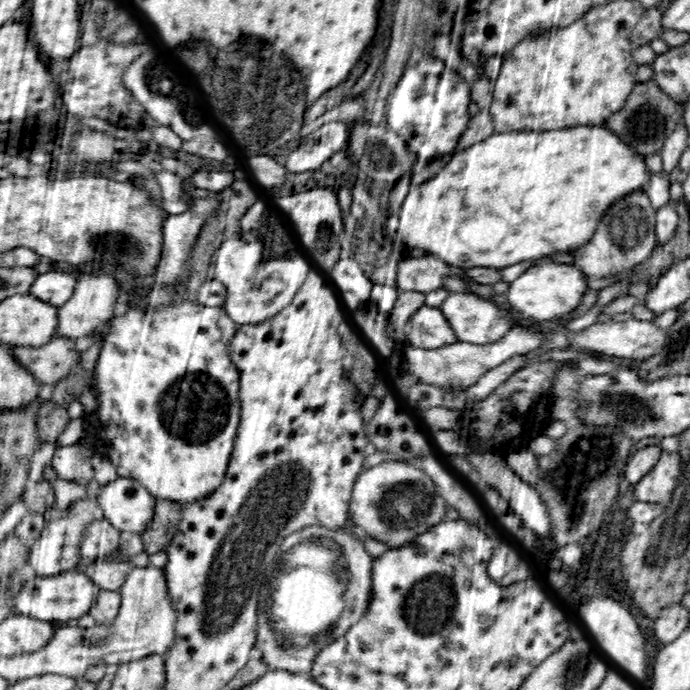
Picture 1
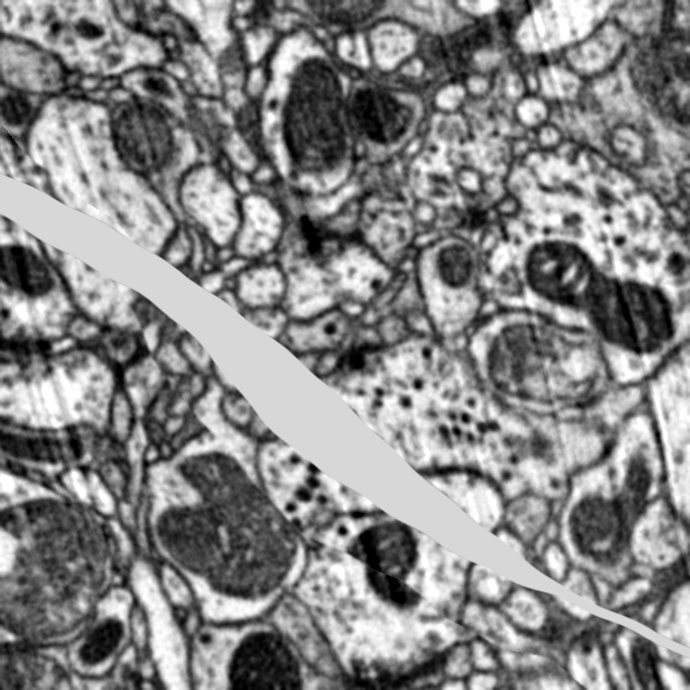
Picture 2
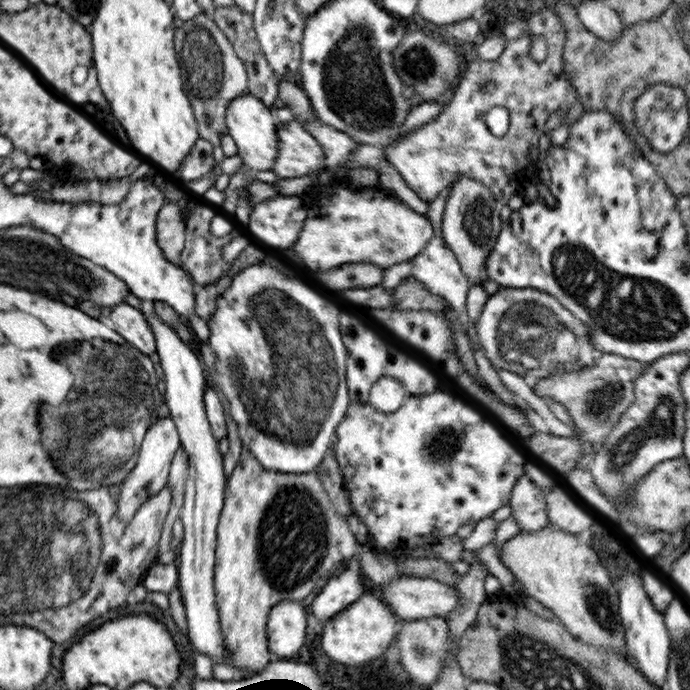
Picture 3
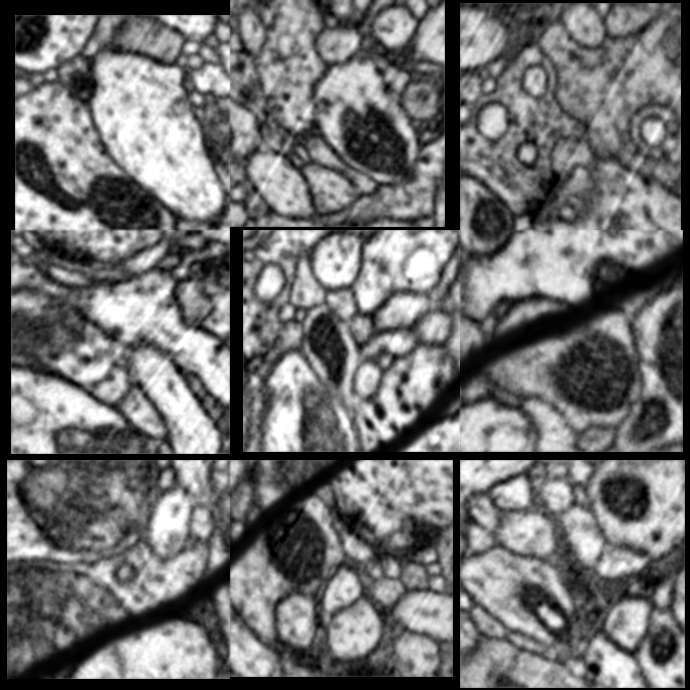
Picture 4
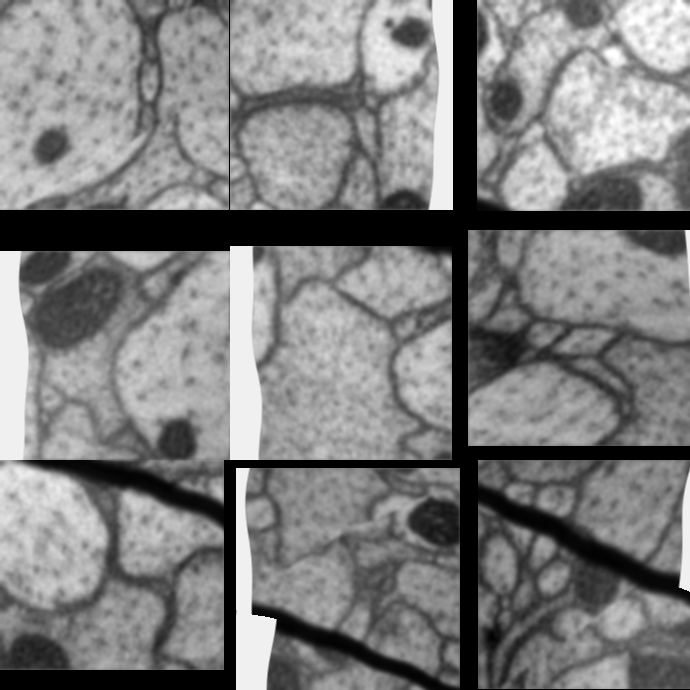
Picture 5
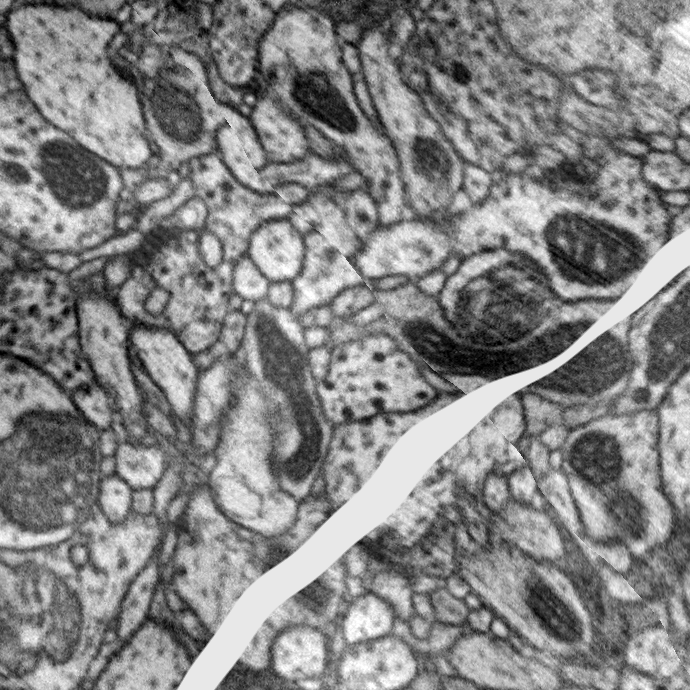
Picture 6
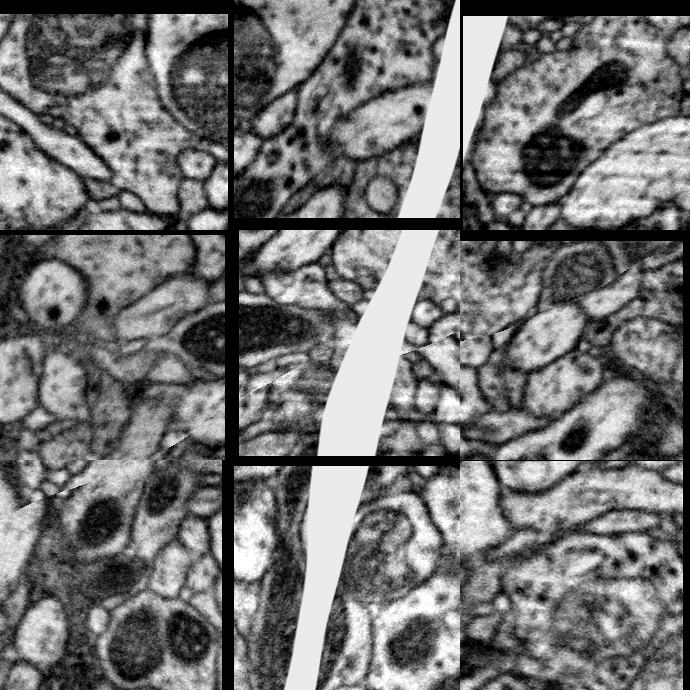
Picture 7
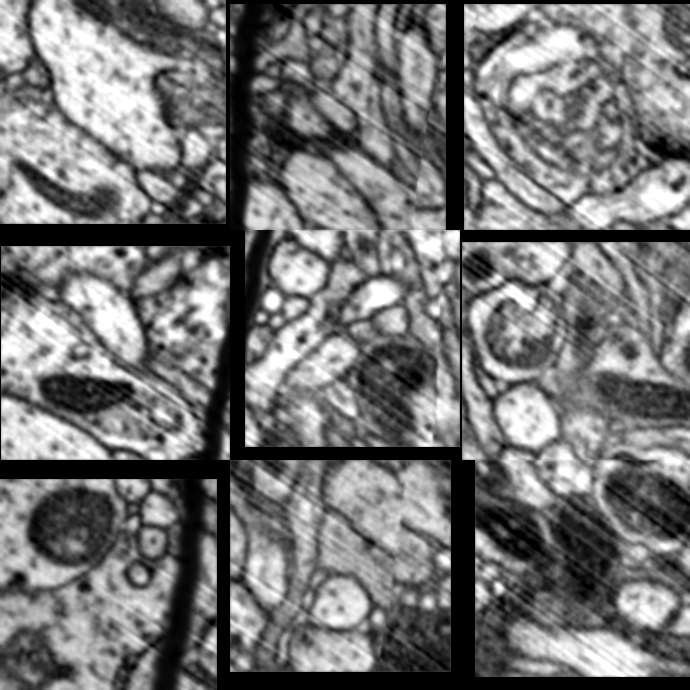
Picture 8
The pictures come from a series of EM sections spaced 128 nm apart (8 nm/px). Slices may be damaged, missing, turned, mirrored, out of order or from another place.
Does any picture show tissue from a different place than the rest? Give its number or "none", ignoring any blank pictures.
5

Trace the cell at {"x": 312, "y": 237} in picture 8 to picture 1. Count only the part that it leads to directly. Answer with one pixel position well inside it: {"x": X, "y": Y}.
{"x": 550, "y": 291}

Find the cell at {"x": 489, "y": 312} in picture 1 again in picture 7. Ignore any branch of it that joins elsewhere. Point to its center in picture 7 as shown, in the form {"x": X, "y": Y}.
{"x": 550, "y": 391}

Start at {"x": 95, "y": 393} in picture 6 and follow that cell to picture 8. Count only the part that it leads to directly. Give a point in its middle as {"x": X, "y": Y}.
{"x": 132, "y": 484}

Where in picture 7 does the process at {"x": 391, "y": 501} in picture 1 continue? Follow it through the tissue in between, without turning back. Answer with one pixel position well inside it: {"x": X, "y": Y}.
{"x": 590, "y": 493}

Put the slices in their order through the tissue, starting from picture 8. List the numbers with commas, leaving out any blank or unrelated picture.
8, 7, 6, 4, 3, 2, 1

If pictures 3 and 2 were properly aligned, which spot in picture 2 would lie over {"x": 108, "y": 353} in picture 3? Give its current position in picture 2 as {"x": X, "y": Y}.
{"x": 56, "y": 519}

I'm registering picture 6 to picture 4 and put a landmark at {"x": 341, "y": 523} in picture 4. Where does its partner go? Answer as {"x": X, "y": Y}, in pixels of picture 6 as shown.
{"x": 363, "y": 559}

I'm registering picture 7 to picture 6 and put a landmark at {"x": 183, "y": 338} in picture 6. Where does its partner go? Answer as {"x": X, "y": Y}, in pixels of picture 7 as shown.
{"x": 348, "y": 237}

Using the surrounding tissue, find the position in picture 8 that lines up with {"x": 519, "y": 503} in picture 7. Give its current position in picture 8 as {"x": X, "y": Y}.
{"x": 471, "y": 190}

